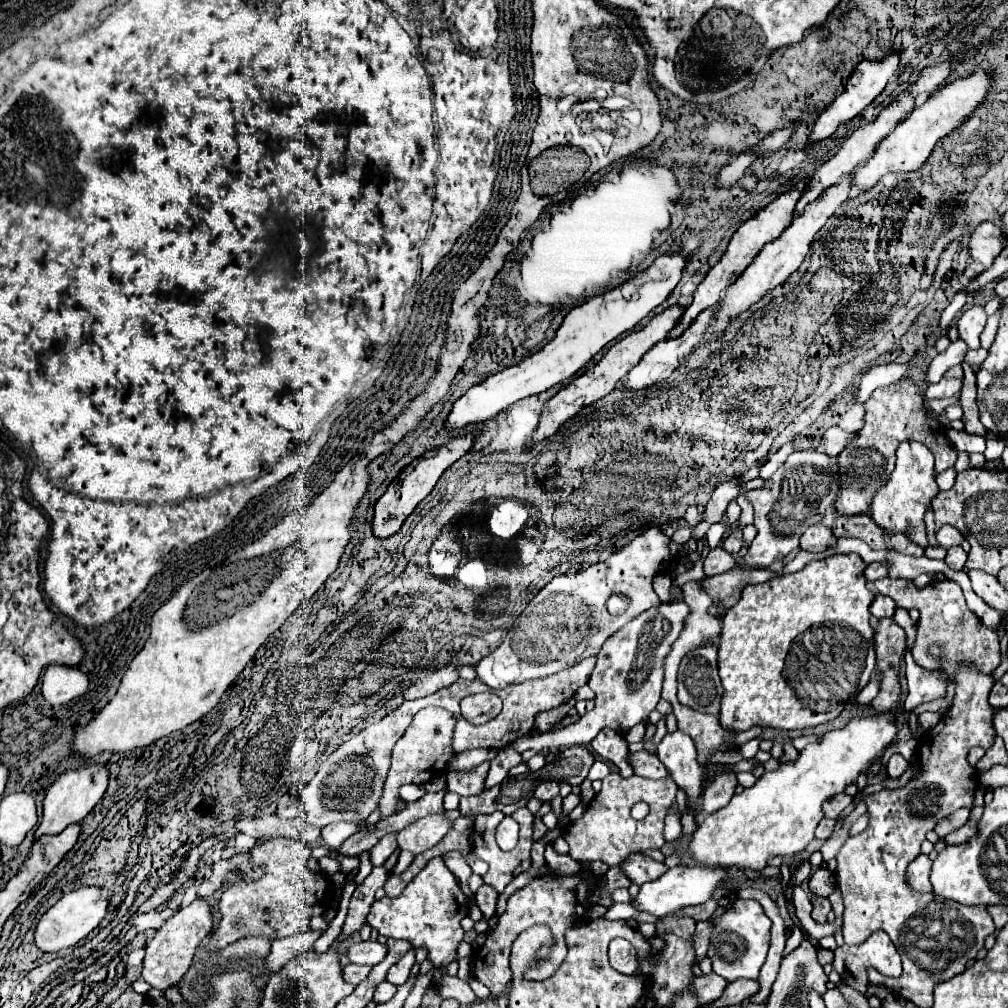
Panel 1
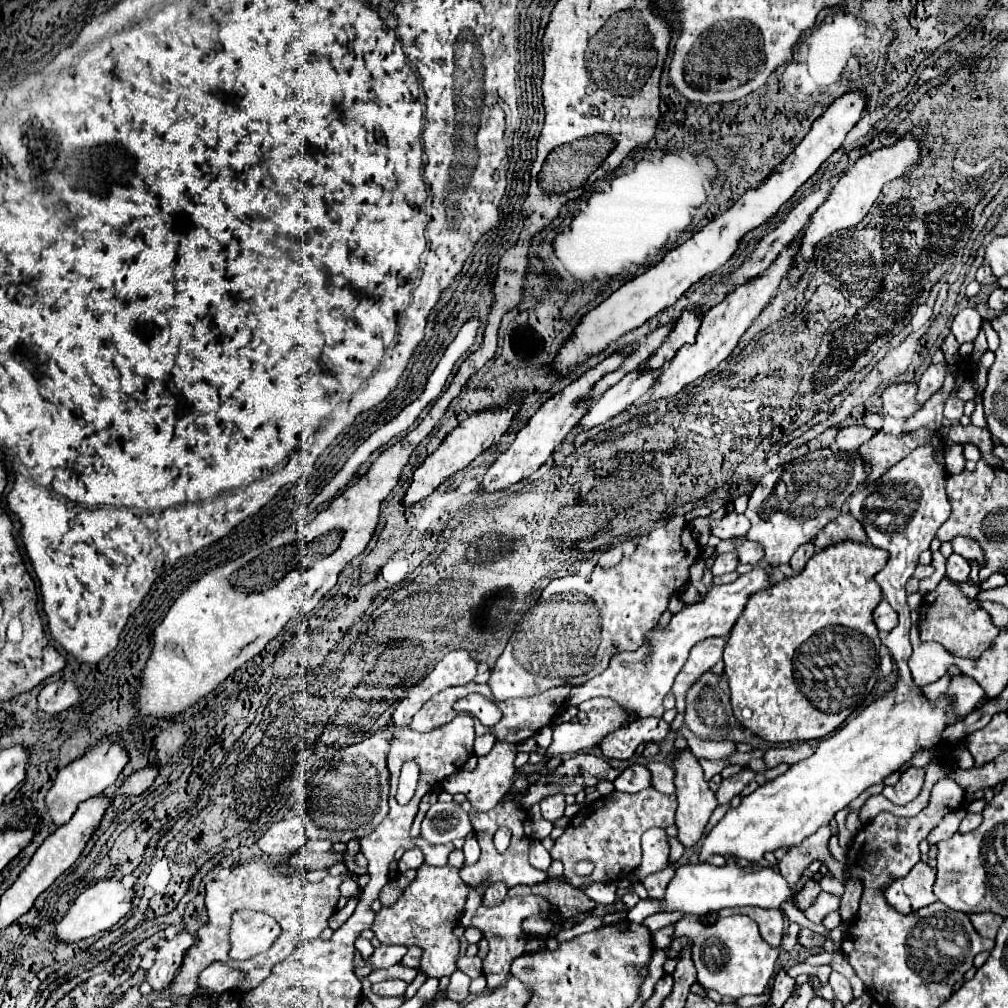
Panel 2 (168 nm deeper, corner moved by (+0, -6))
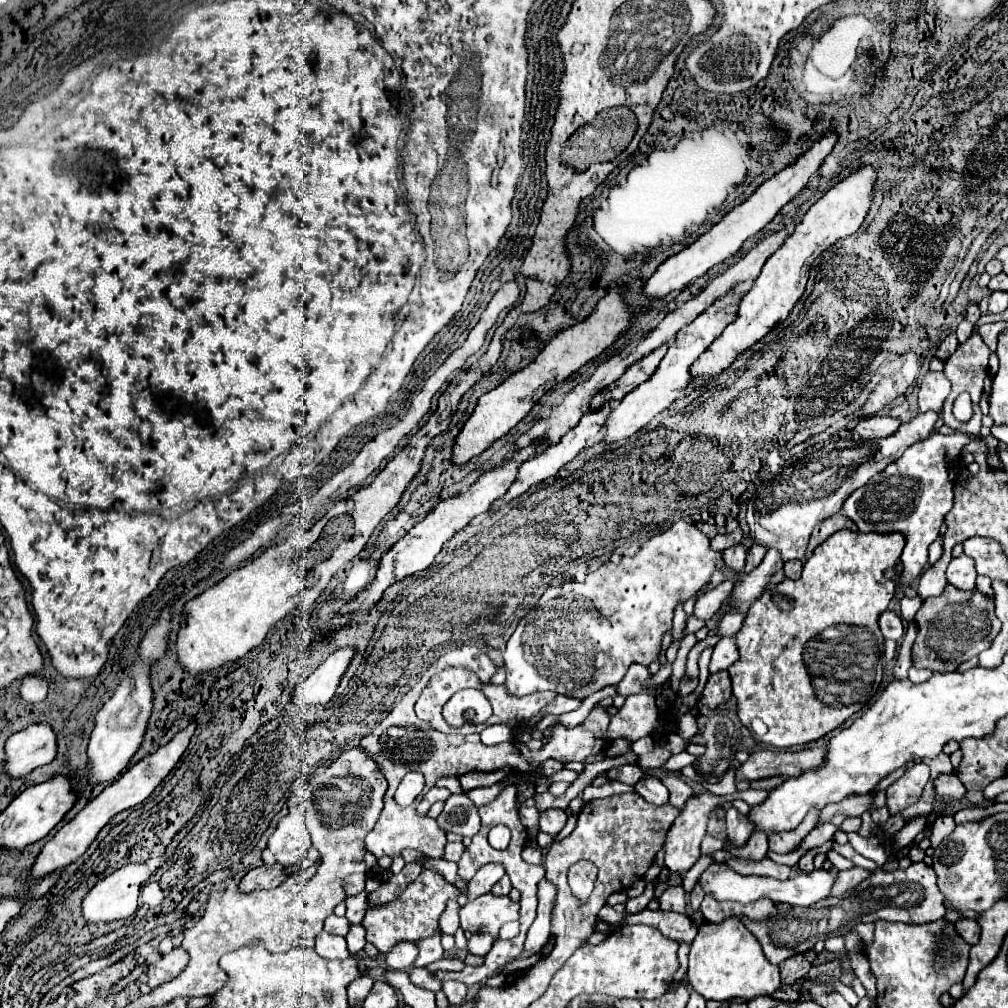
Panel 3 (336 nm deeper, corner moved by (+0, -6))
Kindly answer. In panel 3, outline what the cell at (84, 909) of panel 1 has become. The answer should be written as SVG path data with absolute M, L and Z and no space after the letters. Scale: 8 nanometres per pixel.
M137 863L117 869L101 879L83 899L83 917L87 923L109 923L131 917L139 903L139 889L151 877L151 871Z

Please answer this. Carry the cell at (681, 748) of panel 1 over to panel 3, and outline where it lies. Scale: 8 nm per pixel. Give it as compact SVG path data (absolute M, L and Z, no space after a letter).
M754 789L745 791L736 791L731 795L713 795L711 791L699 791L693 797L687 799L687 803L683 805L683 809L679 811L679 817L675 819L675 823L671 825L667 839L665 839L665 865L669 867L669 871L677 871L677 873L685 873L689 871L695 861L701 855L701 841L707 833L707 823L709 823L709 815L715 807L719 807L725 801L734 801L736 799L744 800L750 807L762 803L767 798L768 792Z

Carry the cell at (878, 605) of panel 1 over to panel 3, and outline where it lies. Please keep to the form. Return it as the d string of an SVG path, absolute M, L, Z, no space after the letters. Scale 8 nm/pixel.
M883 611L879 615L879 627L881 627L881 633L885 639L901 639L903 635L903 623L899 619L899 615L895 611Z

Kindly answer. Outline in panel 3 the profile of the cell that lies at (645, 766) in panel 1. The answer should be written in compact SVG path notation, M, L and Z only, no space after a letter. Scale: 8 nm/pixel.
M675 773L663 775L661 781L663 781L663 785L669 789L669 803L675 805L677 809L681 809L681 807L685 805L687 795L693 795L693 793L695 793L693 787L691 787L685 779L681 779L679 775L675 775Z

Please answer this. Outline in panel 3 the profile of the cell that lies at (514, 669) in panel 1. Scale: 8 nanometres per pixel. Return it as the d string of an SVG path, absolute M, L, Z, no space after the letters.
M685 519L653 535L633 557L625 555L619 565L607 561L607 569L599 569L599 589L595 589L595 613L599 613L599 621L591 621L587 629L575 629L575 633L559 637L563 649L555 653L555 665L531 665L527 657L519 657L519 645L507 645L503 655L507 693L523 697L535 691L555 691L585 699L621 681L631 663L649 665L661 647L663 633L671 629L675 605L693 597L709 583L715 567L721 567L725 577L735 573L723 565L719 551L711 551L709 539Z

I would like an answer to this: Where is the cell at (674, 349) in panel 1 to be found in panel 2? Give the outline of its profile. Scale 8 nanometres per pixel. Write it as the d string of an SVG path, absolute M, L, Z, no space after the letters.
M631 371L631 373L627 373L617 385L607 389L601 399L595 399L589 405L587 413L583 415L583 419L577 423L577 427L571 433L577 435L581 431L589 431L589 429L609 421L611 417L623 413L631 403L635 403L637 399L641 399L649 393L649 389L655 381L655 375L657 375L657 371L647 371L647 373Z

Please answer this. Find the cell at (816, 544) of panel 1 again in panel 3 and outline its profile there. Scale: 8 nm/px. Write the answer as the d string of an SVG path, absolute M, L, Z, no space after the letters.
M793 559L793 561L787 561L783 571L789 579L799 579L801 577L801 569L803 569L803 561L801 559Z

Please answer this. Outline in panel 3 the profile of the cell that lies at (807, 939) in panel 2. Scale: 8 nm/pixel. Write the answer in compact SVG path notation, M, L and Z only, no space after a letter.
M809 949L807 953L797 953L789 959L785 959L783 963L779 963L779 969L781 969L781 981L783 983L795 983L797 979L805 977L807 971L811 969L811 963L815 961L817 953L815 949Z

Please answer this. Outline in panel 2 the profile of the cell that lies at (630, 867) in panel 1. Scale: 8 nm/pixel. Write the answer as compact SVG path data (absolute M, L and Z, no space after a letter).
M667 867L667 869L663 869L663 871L657 871L657 873L649 875L649 877L645 877L645 879L643 879L643 885L645 885L649 897L651 897L651 899L663 897L663 891L667 889L667 885L669 885L669 881L671 881L673 875L675 875L675 869L673 869L673 867Z

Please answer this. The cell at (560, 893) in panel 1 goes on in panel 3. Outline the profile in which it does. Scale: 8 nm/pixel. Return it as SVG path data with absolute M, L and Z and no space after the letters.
M491 893L477 897L475 901L469 901L465 907L459 909L459 917L471 917L471 933L489 933L491 937L499 937L499 929L507 921L519 919L519 903L511 901L509 897L495 897Z

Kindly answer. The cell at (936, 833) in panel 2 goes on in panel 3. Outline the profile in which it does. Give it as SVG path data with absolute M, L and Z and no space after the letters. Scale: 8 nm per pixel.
M939 815L933 823L933 831L931 831L931 847L937 847L953 829L955 829L955 821L953 821L953 815Z

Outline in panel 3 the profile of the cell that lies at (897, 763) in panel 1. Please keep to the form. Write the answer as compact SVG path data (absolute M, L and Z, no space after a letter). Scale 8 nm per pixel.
M917 763L909 771L905 771L901 779L897 779L893 785L887 787L889 811L895 815L907 809L909 805L917 803L927 781L929 781L929 767L925 763Z

